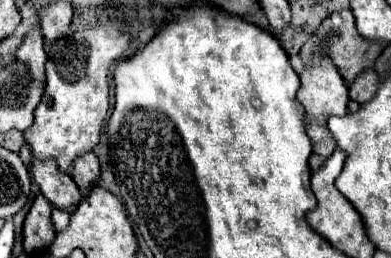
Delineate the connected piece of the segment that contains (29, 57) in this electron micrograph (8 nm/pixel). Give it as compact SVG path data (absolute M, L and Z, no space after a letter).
M31 29L23 41L23 45L17 49L17 61L29 67L31 75L37 81L45 81L45 51L43 51L43 35L41 29Z

